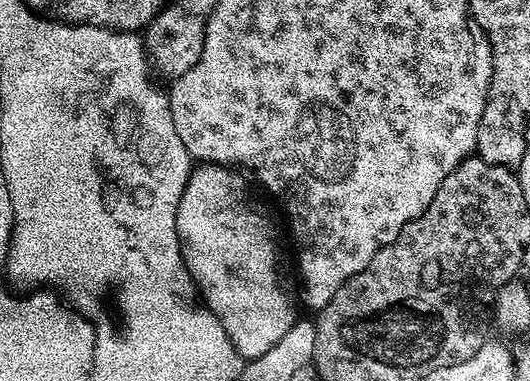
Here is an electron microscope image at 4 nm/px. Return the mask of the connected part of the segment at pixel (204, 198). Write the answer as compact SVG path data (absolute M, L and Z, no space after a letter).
M206 161L201 165L195 166L191 170L184 193L180 197L178 212L175 217L175 225L178 229L178 240L181 243L182 262L186 264L186 269L190 273L190 278L202 290L205 306L213 311L219 322L222 323L223 329L226 331L226 336L230 338L231 343L235 348L242 349L242 346L251 339L254 343L263 343L263 348L270 348L275 343L280 341L285 334L288 333L290 328L296 322L296 315L290 308L290 299L282 292L282 287L278 284L278 231L274 228L274 223L257 207L256 204L250 200L250 195L246 192L246 183L238 175L233 175L230 171L225 171L224 168L218 167L217 162Z

